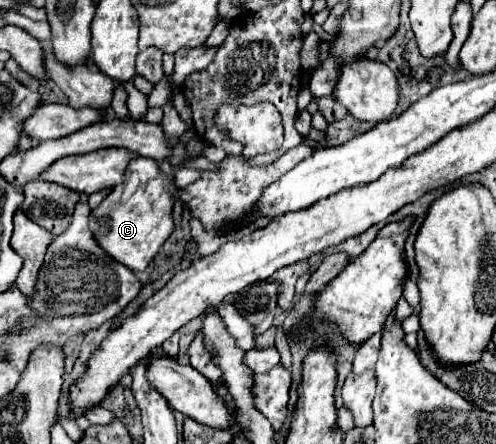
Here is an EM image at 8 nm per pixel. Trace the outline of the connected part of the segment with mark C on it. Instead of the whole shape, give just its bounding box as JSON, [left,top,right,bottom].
[89,157,175,271]

